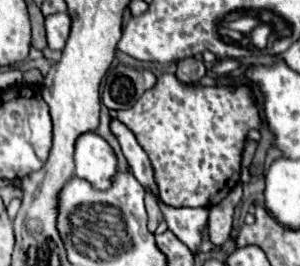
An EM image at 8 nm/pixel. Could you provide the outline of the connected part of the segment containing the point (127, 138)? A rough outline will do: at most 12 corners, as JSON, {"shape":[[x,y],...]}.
{"shape":[[118,119],[110,129],[146,191],[160,195],[154,169],[136,137]]}

